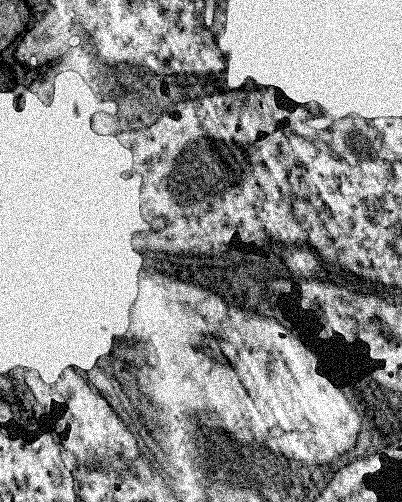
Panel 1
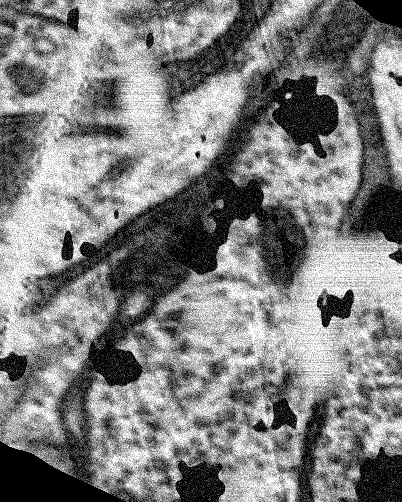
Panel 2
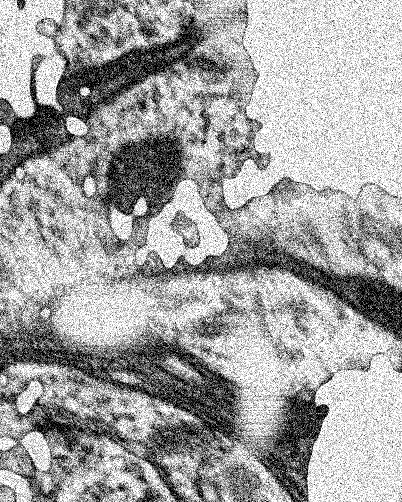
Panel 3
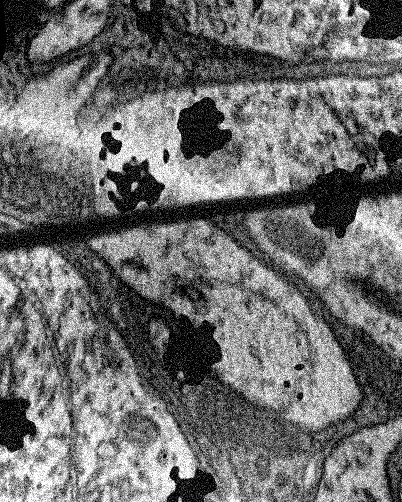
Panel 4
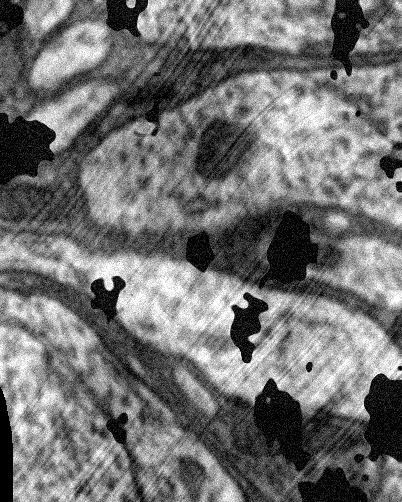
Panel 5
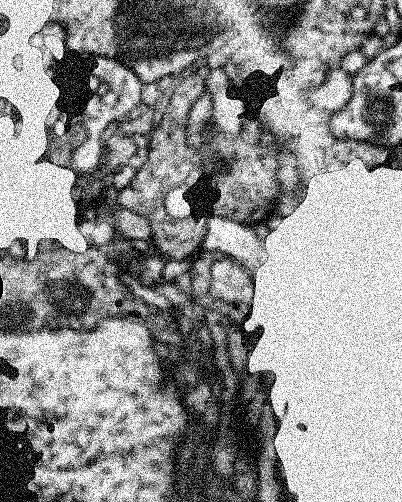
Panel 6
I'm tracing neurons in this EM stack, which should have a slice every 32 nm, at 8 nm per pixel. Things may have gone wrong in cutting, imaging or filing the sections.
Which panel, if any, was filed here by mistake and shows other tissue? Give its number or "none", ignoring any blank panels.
6

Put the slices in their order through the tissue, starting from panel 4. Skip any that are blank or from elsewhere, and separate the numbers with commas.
4, 5, 2, 3, 1

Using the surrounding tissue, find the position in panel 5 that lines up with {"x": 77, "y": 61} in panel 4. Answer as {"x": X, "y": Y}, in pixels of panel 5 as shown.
{"x": 87, "y": 81}

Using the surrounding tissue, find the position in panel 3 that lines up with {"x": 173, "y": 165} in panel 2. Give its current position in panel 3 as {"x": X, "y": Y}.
{"x": 160, "y": 302}

